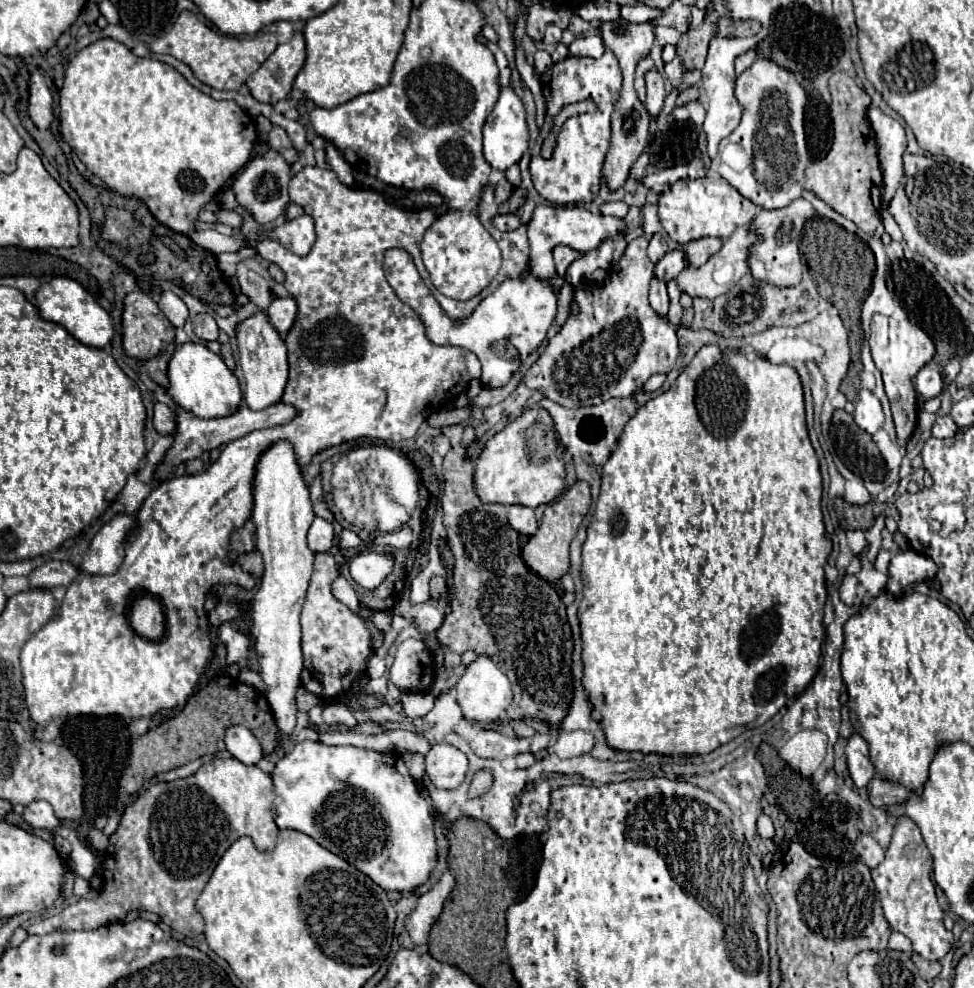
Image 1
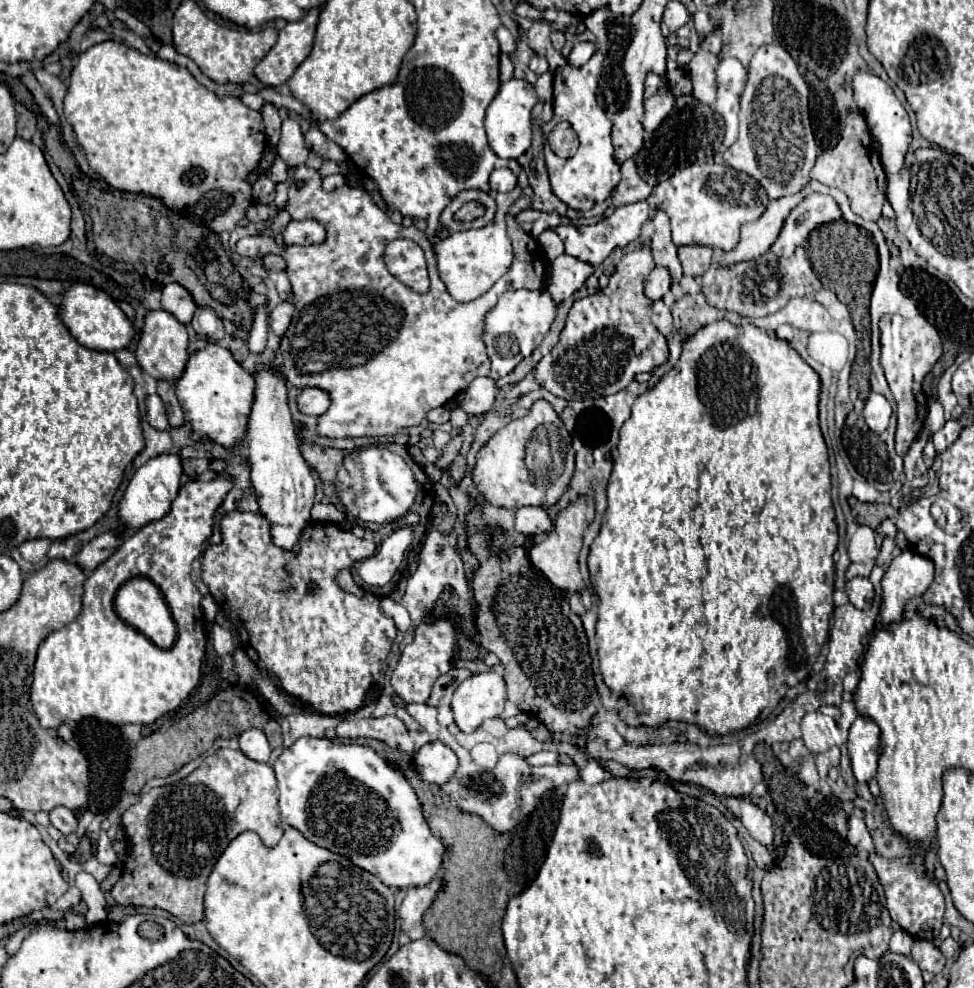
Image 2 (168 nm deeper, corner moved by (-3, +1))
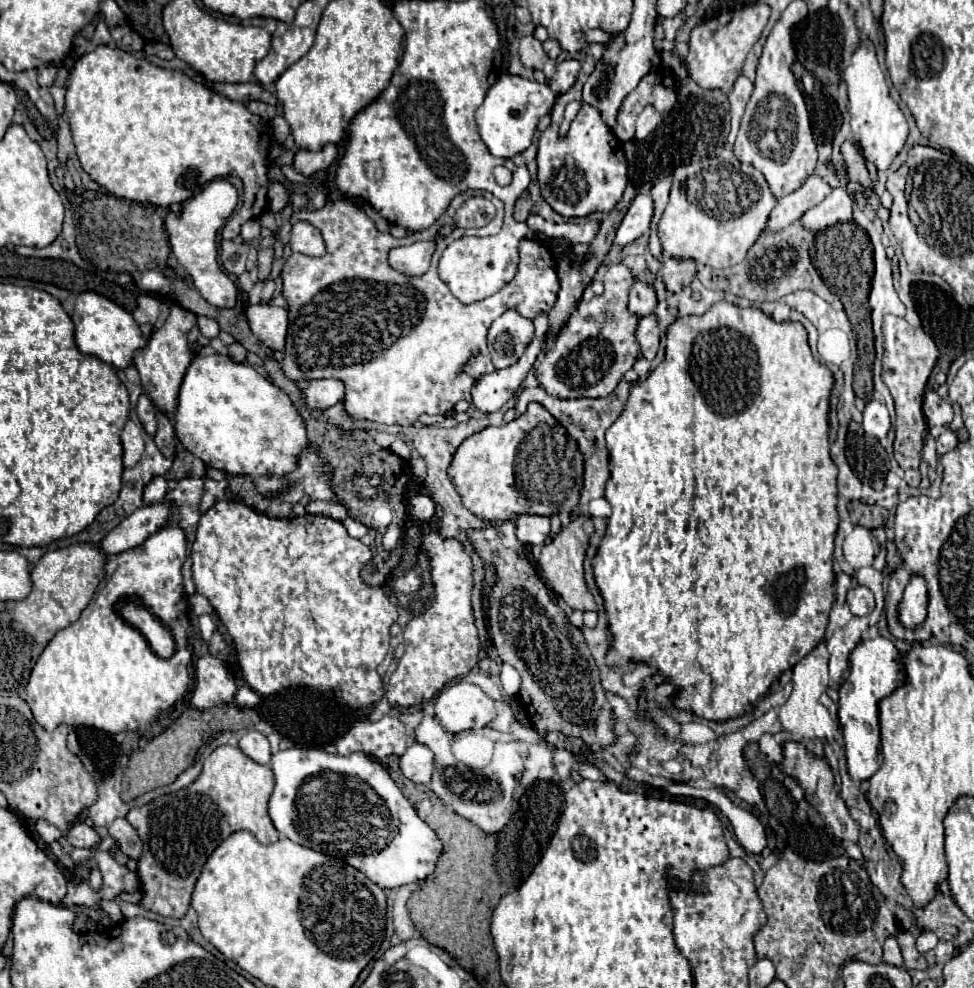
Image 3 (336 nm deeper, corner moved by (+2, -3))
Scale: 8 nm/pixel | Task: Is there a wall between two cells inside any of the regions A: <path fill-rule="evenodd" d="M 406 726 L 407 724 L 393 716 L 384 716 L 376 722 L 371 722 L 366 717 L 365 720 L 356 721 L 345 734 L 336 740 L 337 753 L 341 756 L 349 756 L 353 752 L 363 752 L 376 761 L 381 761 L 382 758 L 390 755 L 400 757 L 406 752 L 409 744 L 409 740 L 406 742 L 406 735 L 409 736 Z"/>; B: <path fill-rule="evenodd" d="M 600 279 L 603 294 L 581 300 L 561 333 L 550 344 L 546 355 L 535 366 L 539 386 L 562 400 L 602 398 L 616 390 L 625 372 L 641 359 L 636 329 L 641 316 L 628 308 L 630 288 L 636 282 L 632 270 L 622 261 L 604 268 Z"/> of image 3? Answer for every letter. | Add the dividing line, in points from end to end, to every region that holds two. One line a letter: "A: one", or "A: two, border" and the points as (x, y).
A: one
B: one

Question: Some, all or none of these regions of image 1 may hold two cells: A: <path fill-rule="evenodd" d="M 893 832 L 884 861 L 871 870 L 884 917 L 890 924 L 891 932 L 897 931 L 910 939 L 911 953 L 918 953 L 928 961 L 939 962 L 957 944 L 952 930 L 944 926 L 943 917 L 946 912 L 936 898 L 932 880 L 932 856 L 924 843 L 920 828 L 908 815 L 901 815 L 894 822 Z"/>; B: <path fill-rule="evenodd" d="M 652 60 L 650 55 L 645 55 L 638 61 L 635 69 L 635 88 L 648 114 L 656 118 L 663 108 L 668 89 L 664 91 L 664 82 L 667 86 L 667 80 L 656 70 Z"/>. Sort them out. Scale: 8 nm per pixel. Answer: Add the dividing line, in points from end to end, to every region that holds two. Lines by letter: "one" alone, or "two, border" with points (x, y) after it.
A: one
B: two, border (654, 68), (649, 69), (644, 74), (645, 99), (643, 102)

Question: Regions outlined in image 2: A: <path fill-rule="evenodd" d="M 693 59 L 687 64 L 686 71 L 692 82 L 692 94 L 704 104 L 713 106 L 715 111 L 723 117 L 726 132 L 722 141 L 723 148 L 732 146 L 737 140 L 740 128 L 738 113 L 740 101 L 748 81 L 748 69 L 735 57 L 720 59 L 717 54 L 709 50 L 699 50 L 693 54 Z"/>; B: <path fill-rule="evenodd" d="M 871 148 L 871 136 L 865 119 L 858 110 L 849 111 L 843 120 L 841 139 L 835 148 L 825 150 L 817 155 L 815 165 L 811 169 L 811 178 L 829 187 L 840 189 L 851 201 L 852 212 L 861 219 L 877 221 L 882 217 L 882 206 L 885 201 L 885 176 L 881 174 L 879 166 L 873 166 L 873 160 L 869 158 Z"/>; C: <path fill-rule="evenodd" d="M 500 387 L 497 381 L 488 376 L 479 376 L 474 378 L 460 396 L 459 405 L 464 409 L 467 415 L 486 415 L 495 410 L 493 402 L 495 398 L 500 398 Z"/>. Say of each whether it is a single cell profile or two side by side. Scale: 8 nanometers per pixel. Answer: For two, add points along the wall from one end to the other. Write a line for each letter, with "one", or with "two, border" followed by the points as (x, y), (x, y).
A: two, border (720, 59), (715, 70), (717, 88), (713, 105)
B: one
C: one

